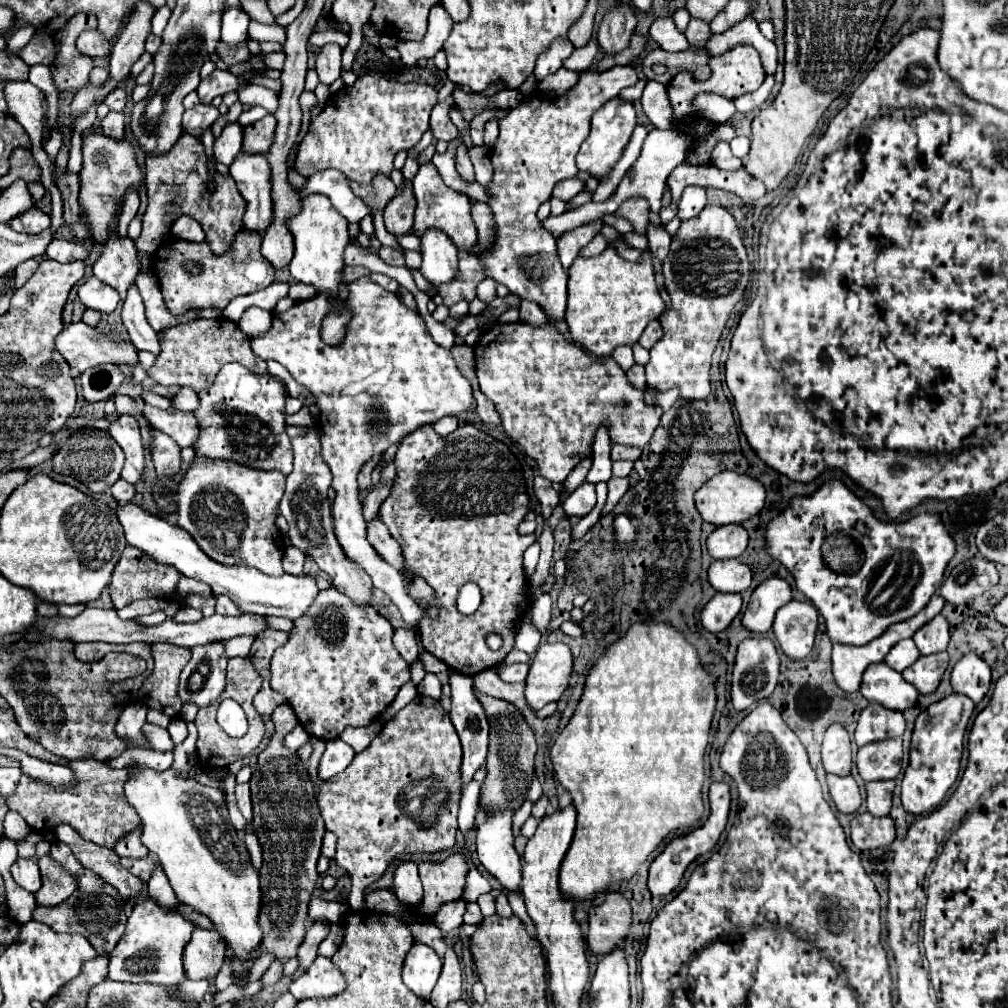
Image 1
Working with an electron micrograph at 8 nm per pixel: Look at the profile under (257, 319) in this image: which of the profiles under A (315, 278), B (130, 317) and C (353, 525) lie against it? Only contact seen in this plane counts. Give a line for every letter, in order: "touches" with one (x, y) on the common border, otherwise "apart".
A: apart
B: apart
C: touches (268, 329)

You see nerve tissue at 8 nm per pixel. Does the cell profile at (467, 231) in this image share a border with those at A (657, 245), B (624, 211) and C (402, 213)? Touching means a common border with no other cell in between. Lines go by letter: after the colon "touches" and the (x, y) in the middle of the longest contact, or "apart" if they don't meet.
A: apart
B: apart
C: touches (414, 205)

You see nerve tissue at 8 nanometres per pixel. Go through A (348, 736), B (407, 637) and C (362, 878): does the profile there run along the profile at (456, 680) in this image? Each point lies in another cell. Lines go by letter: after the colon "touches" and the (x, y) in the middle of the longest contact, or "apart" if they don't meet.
A: apart
B: apart
C: touches (461, 749)

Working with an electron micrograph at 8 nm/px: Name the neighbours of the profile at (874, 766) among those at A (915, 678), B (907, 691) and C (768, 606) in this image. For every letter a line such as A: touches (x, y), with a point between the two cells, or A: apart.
A: apart
B: apart
C: apart

